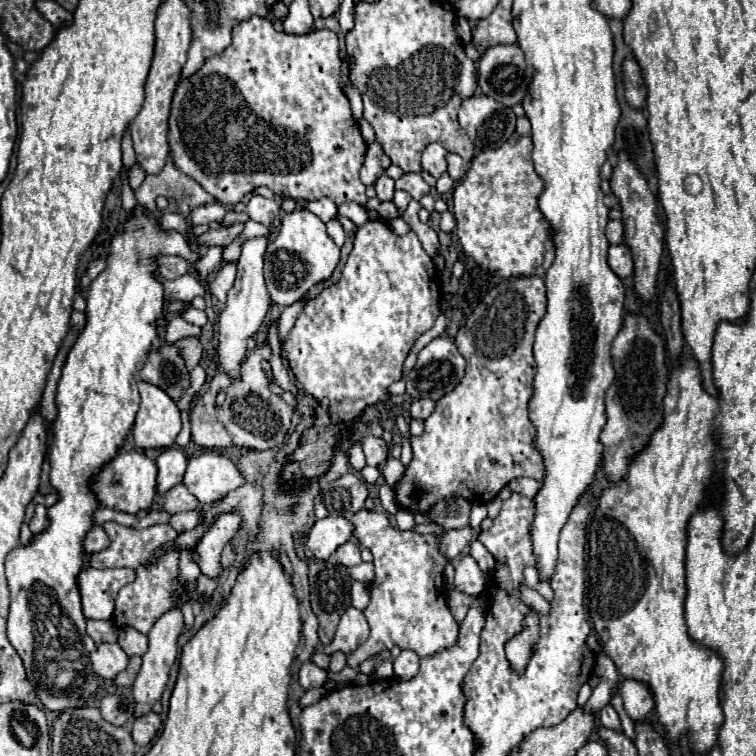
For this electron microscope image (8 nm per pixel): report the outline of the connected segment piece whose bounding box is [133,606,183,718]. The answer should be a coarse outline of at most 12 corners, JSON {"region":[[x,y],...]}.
{"region":[[179,606],[149,630],[133,682],[135,718],[165,690],[183,630]]}

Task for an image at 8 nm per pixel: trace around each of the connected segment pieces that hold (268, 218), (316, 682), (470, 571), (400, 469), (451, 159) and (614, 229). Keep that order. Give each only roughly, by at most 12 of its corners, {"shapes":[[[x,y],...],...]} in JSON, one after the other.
{"shapes":[[[253,196],[247,214],[253,222],[271,226],[279,204]],[[311,660],[299,670],[299,684],[321,688],[327,682],[327,670]],[[467,554],[455,568],[455,590],[479,596],[487,574]],[[389,458],[383,478],[389,488],[397,488],[397,480],[405,474],[405,466]],[[457,154],[447,156],[447,172],[455,182],[467,172],[465,160]],[[609,220],[609,244],[623,242],[623,222]]]}

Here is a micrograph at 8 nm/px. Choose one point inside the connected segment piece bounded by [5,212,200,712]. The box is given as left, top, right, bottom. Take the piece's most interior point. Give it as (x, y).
(97, 400)

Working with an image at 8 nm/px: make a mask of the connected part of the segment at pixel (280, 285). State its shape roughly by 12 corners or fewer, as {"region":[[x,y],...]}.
{"region":[[309,210],[285,214],[265,254],[271,302],[331,278],[339,248]]}

